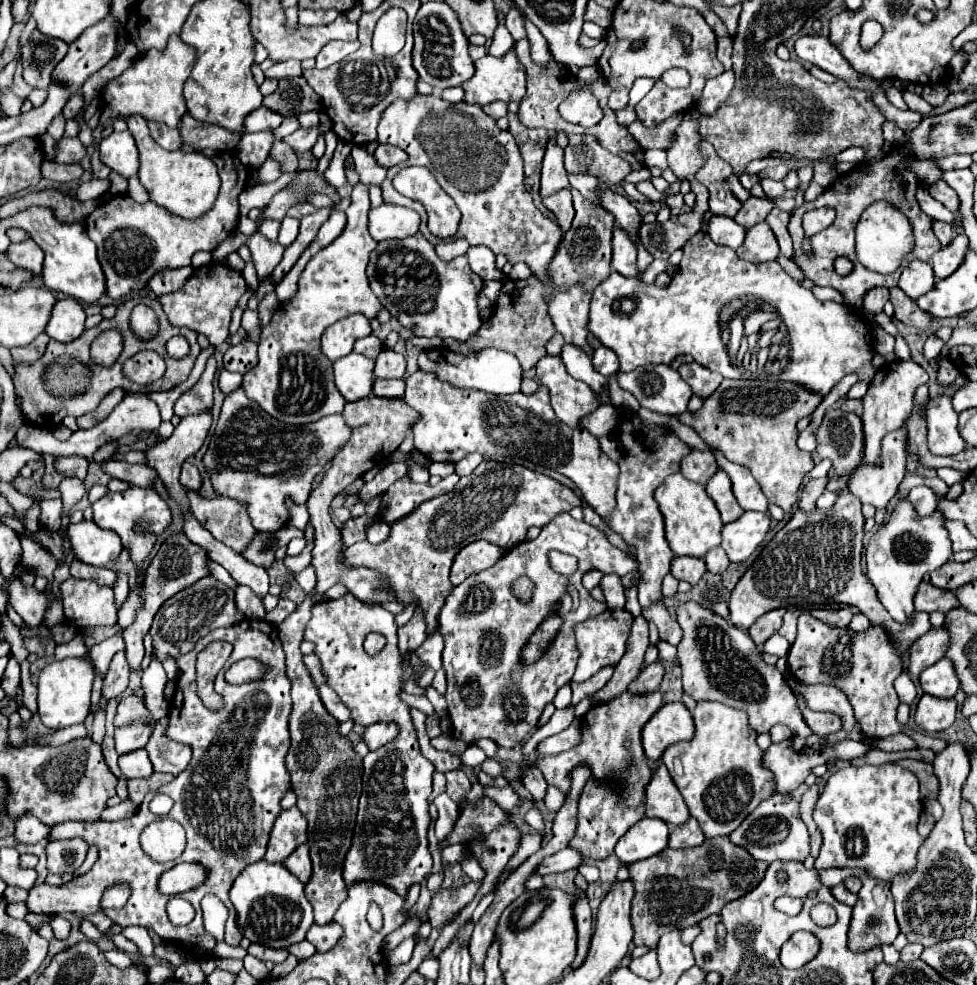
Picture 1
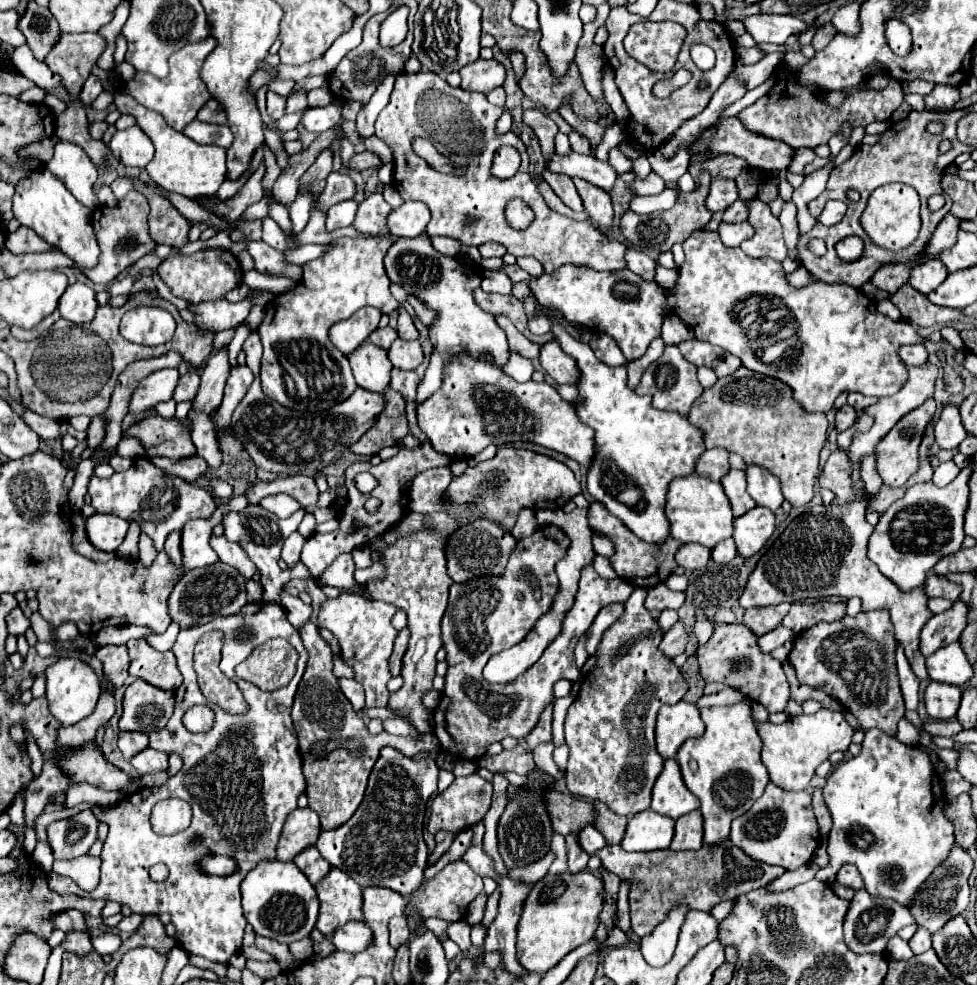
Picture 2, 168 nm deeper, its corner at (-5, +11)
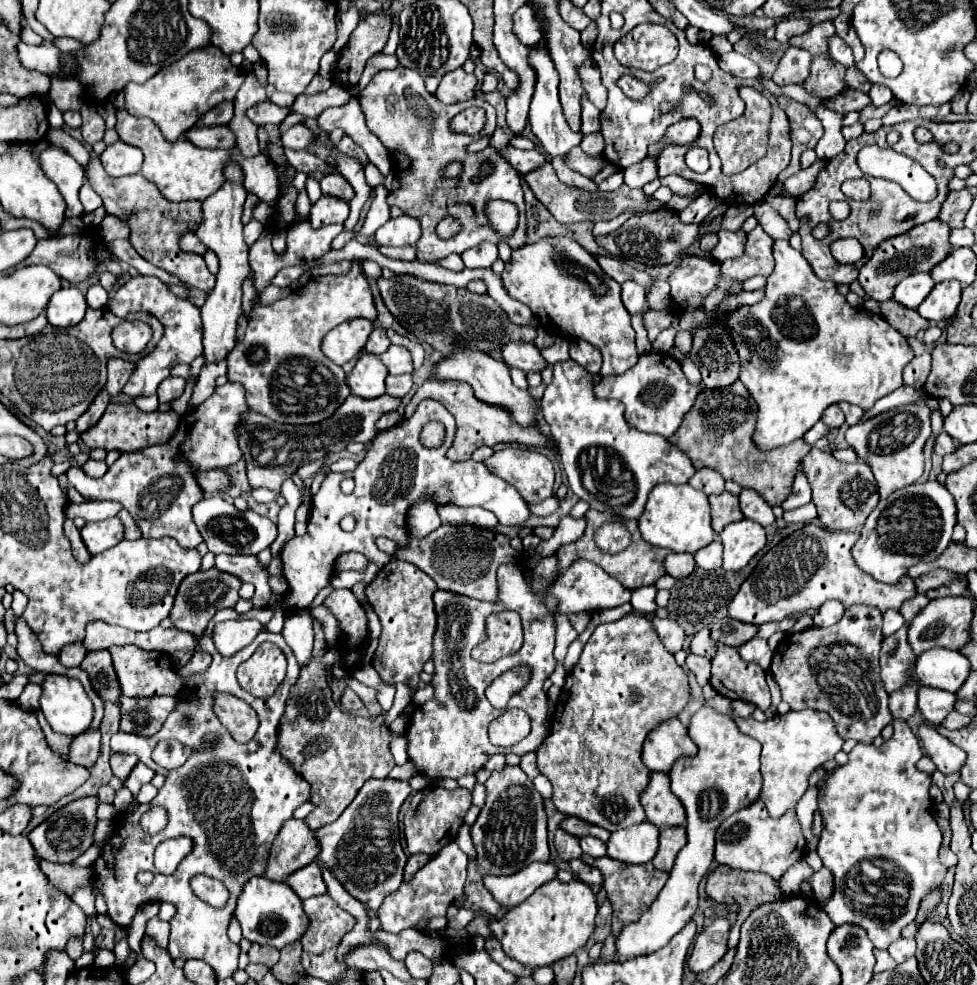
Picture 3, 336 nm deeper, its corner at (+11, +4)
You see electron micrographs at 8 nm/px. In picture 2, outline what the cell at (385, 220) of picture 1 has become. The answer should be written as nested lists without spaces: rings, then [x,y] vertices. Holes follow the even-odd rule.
[[[404,202],[388,214],[388,232],[392,236],[420,236],[430,220],[430,210],[424,202]]]

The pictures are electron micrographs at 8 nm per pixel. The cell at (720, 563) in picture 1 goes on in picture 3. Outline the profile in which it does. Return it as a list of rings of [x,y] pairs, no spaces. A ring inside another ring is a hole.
[[[714,541],[714,543],[706,545],[704,549],[700,549],[694,555],[694,561],[698,567],[702,567],[706,571],[714,571],[714,569],[722,567],[722,543]]]

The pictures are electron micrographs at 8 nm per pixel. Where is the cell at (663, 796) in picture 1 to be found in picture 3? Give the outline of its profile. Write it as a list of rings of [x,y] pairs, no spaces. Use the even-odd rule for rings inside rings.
[[[652,773],[648,789],[640,795],[646,819],[658,827],[686,825],[686,811],[680,799],[670,791],[670,777],[666,773]]]

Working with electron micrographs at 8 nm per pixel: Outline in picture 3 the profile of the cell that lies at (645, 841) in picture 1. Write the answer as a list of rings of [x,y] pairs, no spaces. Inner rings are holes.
[[[648,821],[618,829],[608,841],[608,857],[624,863],[650,863],[658,851],[660,829]]]

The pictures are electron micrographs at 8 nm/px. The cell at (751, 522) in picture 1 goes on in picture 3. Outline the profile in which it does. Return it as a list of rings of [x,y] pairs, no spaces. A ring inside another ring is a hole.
[[[742,519],[728,525],[720,533],[720,541],[724,545],[722,567],[726,571],[740,571],[766,545],[766,531],[762,525],[750,519]]]

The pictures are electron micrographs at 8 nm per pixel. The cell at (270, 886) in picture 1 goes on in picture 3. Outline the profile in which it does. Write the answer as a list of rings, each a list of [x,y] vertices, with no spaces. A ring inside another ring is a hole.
[[[252,877],[252,881],[248,881],[244,893],[238,897],[234,915],[242,925],[244,939],[258,945],[272,945],[276,949],[298,941],[308,929],[308,915],[304,913],[298,895],[286,883],[268,881],[266,877]]]

